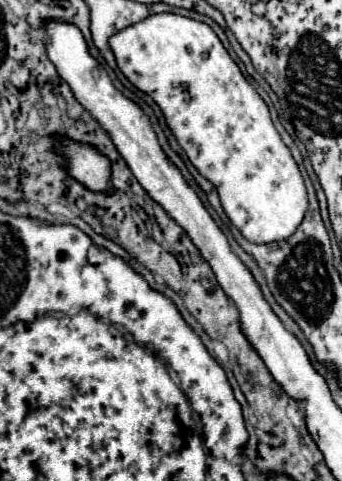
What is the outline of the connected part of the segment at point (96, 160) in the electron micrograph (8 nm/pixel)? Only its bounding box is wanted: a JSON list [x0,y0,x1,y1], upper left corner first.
[59,139,111,191]

